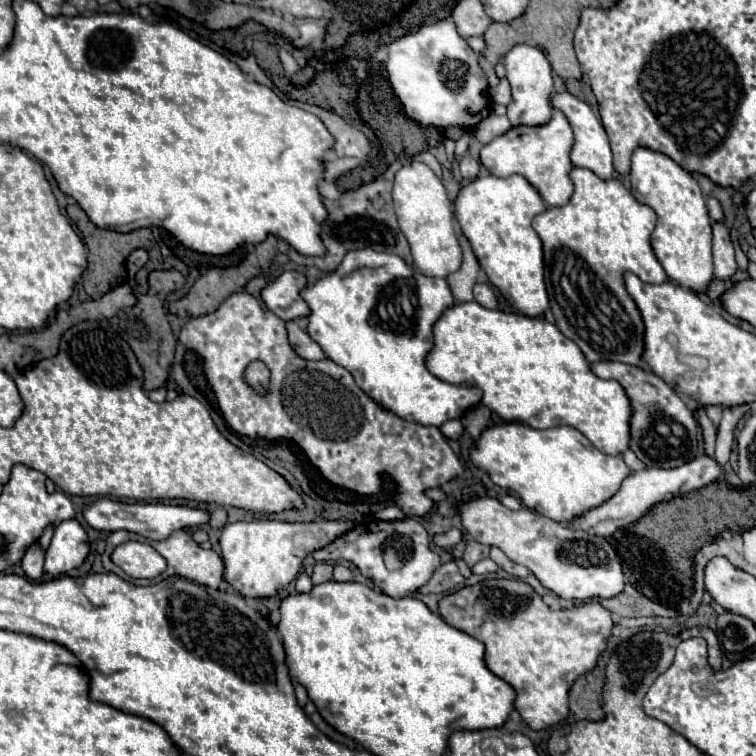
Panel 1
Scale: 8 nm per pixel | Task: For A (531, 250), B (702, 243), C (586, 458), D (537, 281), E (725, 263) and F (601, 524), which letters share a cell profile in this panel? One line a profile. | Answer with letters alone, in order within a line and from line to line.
A D
B
C
E
F

